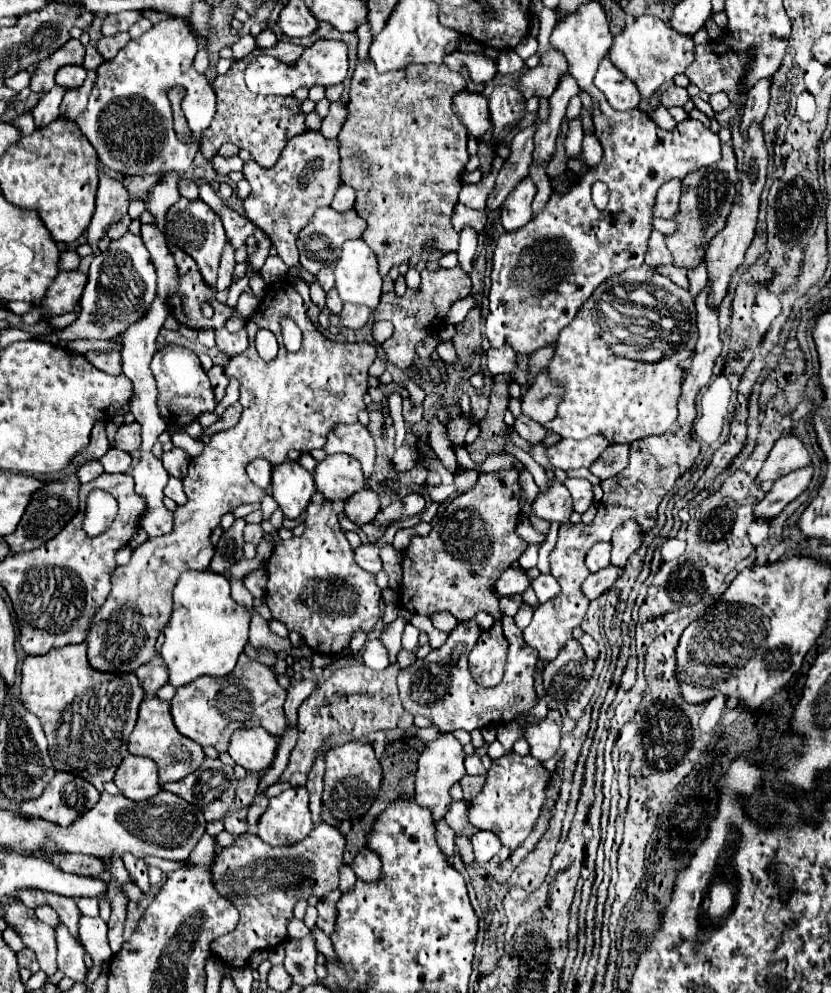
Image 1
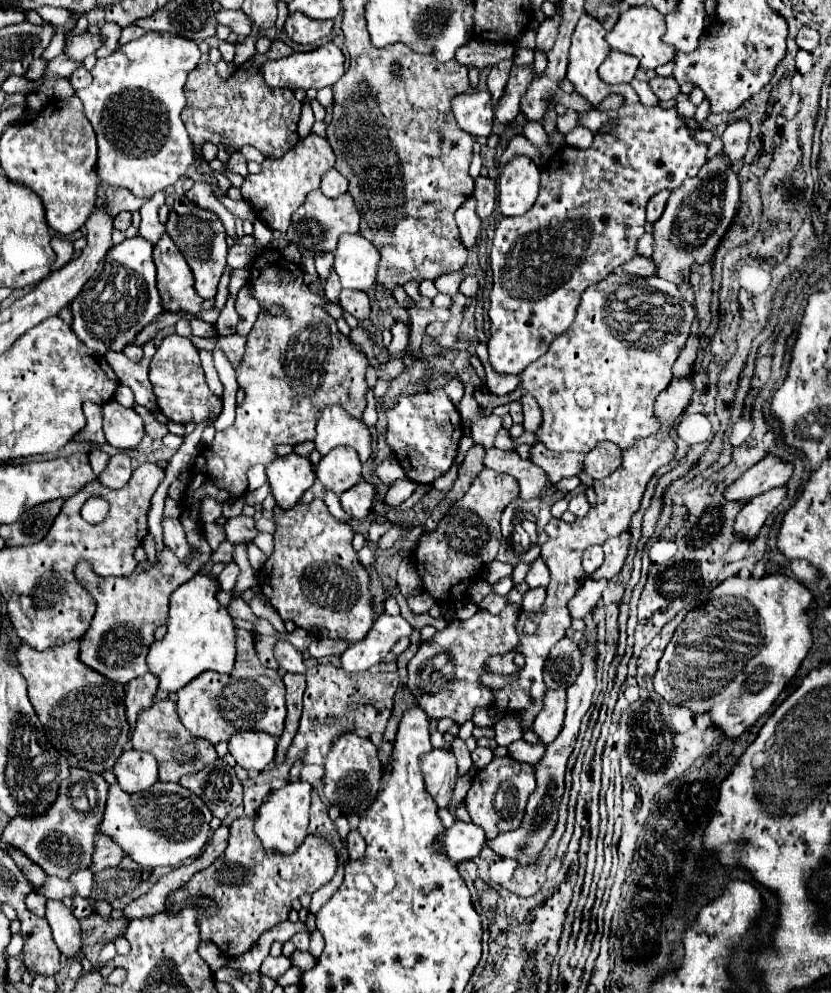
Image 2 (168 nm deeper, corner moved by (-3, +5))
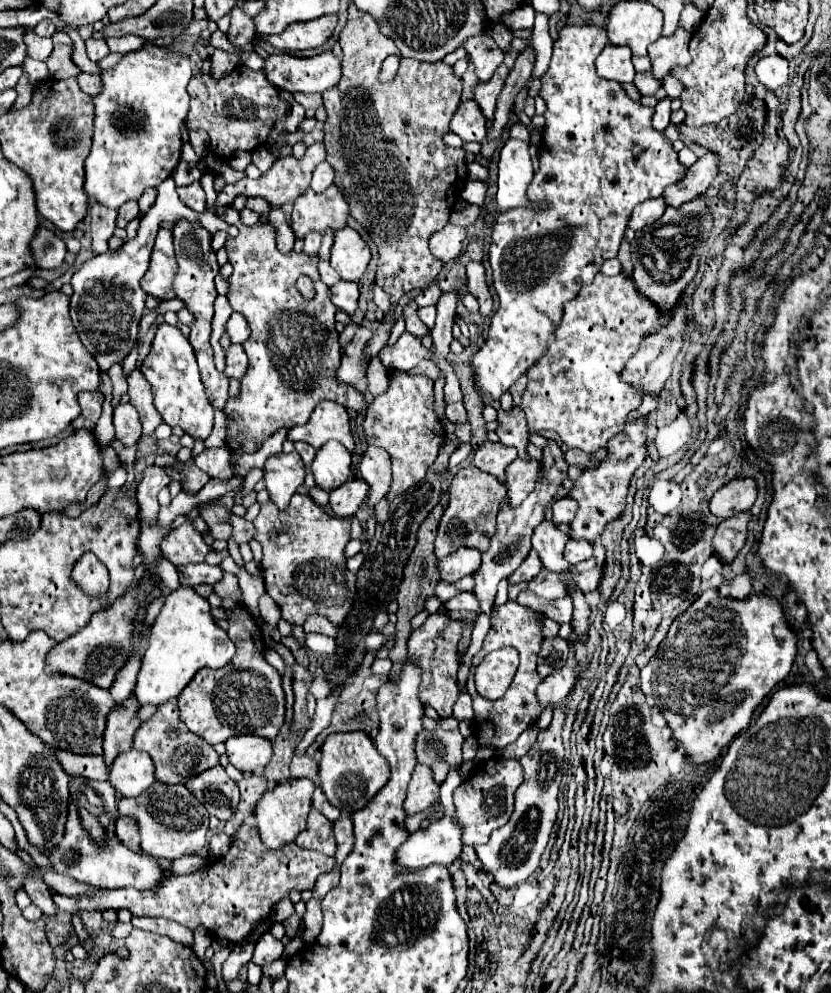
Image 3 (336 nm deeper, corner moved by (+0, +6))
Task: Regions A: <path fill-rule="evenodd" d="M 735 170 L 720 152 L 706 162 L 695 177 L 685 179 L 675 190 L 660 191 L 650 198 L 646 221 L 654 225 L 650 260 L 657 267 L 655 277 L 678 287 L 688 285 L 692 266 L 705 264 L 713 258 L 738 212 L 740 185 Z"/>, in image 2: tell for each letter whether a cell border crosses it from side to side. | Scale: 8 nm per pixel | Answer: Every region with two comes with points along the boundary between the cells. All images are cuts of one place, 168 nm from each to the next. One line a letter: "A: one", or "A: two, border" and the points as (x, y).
A: two, border (671, 190), (662, 214), (653, 224)

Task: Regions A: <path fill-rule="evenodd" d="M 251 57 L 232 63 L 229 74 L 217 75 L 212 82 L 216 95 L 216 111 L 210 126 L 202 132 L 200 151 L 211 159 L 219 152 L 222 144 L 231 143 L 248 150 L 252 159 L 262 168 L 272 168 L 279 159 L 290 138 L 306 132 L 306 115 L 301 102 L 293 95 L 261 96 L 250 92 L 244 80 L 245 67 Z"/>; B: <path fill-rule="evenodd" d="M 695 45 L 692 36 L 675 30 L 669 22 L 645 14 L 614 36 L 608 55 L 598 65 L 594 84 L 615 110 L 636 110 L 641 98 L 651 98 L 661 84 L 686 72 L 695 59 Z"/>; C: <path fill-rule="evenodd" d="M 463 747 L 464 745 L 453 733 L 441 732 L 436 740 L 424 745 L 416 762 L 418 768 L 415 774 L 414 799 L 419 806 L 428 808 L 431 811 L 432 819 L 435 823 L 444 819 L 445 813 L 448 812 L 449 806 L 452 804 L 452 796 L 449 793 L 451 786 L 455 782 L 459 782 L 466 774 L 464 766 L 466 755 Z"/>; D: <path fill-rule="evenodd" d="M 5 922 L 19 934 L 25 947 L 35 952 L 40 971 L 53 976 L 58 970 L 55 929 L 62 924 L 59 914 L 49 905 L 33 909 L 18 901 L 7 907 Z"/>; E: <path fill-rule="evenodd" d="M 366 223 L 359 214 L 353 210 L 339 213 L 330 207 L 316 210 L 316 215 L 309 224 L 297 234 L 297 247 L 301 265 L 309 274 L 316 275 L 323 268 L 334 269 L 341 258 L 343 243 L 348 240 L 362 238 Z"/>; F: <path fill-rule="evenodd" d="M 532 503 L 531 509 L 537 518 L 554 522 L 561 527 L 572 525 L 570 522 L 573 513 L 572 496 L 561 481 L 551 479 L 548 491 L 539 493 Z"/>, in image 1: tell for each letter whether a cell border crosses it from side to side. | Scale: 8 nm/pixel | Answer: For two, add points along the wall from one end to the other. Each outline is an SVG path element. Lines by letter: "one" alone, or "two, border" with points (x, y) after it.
A: one
B: two, border (607, 55), (610, 62), (633, 83), (640, 98)
C: one
D: two, border (35, 909), (34, 914), (39, 920), (56, 928)
E: one
F: one

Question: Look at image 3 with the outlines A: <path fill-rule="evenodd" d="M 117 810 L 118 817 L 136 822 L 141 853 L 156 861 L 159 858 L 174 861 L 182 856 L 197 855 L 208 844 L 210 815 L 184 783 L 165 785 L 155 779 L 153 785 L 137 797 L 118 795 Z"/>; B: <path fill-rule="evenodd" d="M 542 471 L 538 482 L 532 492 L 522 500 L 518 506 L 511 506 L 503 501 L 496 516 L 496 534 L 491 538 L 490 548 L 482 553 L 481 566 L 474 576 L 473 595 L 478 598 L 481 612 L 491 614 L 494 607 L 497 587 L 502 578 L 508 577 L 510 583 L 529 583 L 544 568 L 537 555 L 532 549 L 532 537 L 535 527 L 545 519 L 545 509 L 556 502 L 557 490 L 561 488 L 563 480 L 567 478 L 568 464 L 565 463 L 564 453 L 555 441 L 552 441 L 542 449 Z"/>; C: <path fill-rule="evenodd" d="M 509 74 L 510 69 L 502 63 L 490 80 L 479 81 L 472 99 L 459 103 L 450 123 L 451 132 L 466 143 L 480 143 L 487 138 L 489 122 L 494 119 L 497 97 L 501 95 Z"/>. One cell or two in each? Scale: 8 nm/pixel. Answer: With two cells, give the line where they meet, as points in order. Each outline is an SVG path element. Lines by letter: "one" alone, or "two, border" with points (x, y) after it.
A: one
B: two, border (532, 549), (520, 563), (507, 576)
C: two, border (472, 99), (480, 110), (489, 121)

